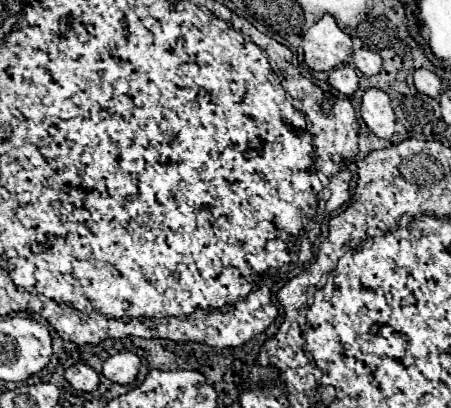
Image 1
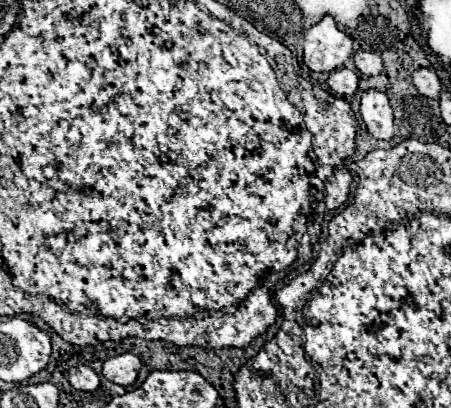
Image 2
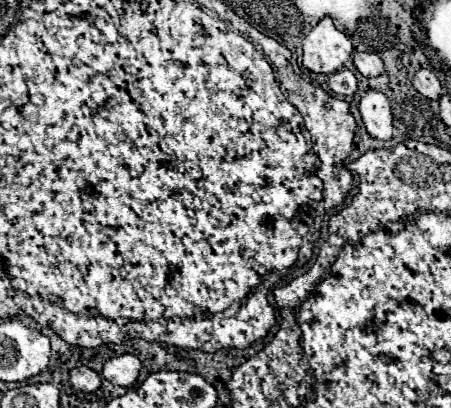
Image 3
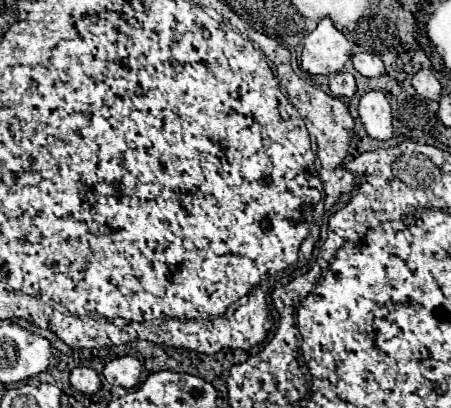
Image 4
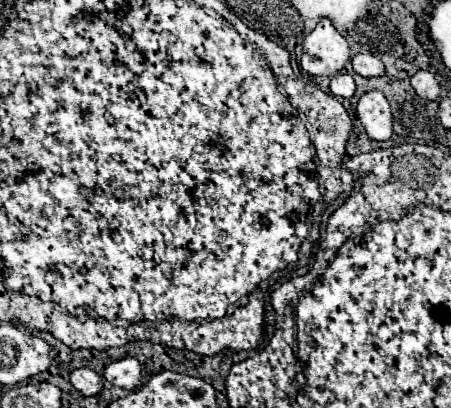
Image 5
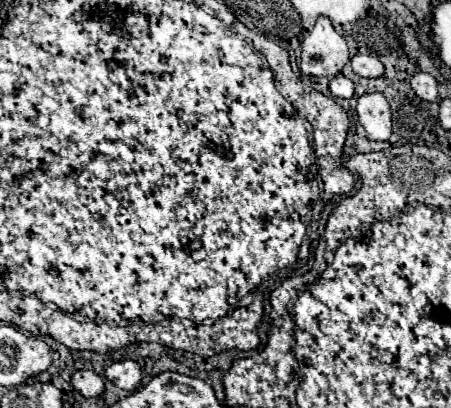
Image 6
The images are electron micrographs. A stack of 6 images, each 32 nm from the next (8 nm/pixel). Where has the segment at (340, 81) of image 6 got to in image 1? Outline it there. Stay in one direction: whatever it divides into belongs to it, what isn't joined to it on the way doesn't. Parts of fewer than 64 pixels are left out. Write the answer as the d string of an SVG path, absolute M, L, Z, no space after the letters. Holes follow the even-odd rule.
M338 66L334 70L330 70L330 76L328 76L328 84L332 88L336 88L338 92L346 94L346 96L352 96L356 90L358 90L358 76L356 76L356 70L352 66Z

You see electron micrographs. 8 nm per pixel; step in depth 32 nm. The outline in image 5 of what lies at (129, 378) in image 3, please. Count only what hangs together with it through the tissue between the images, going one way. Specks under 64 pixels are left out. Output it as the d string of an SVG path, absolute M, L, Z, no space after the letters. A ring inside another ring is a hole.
M122 358L122 360L114 360L112 364L106 366L104 370L104 378L114 384L120 386L124 390L134 390L136 386L140 386L140 374L142 366L136 358Z

